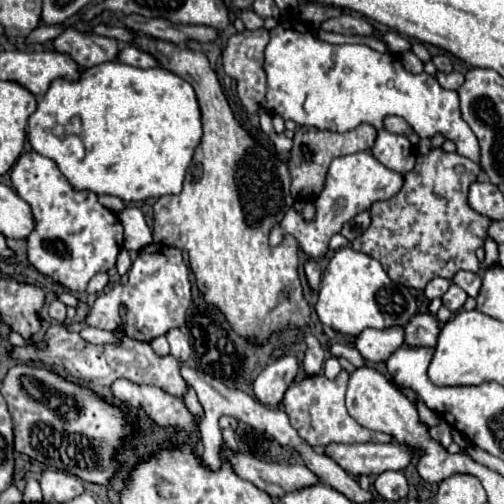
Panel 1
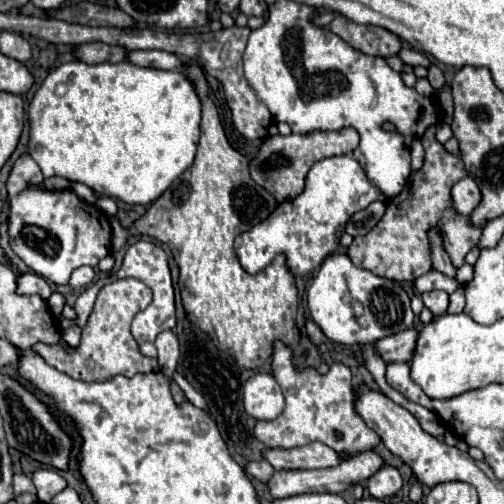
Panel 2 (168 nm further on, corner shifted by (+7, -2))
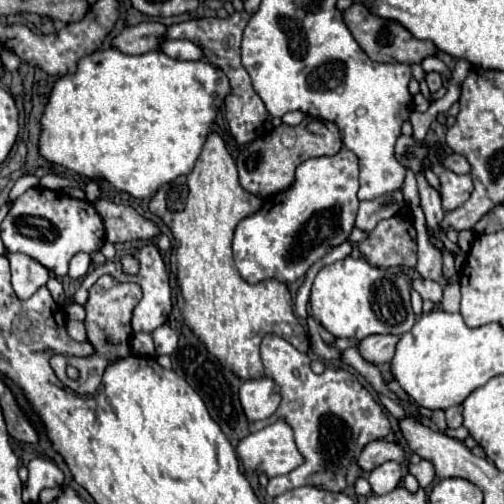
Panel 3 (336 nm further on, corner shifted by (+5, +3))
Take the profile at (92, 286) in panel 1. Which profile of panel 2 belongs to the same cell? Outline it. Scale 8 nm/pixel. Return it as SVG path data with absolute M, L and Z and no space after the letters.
M85 266L85 268L77 268L77 272L73 272L73 276L71 276L71 280L69 280L69 286L75 288L75 290L79 290L79 288L91 284L93 278L95 278L93 268L89 268L89 266Z

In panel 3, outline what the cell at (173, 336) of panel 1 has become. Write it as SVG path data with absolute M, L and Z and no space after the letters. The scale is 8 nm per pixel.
M161 325L151 335L153 335L153 341L155 341L157 355L171 355L175 351L175 347L177 347L177 333L169 325Z

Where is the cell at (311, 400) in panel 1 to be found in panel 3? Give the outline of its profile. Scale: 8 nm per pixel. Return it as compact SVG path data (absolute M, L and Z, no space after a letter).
M267 335L263 339L261 359L265 365L265 377L273 379L281 389L281 403L271 417L251 423L249 431L255 433L255 431L267 427L267 423L273 423L275 419L279 419L279 415L283 415L287 419L287 423L293 427L297 449L305 459L305 463L299 465L297 469L293 469L291 473L269 479L267 493L271 497L277 497L289 489L303 487L303 485L311 485L311 487L317 487L323 491L343 491L347 487L347 471L355 463L355 459L361 455L363 447L375 439L385 439L387 433L391 431L391 423L389 423L389 417L385 415L385 409L373 399L373 395L357 381L357 377L353 373L349 373L345 369L325 369L321 375L315 375L309 367L309 363L311 363L309 357L305 353L299 353L291 343L287 343L285 339L281 339L277 335Z

